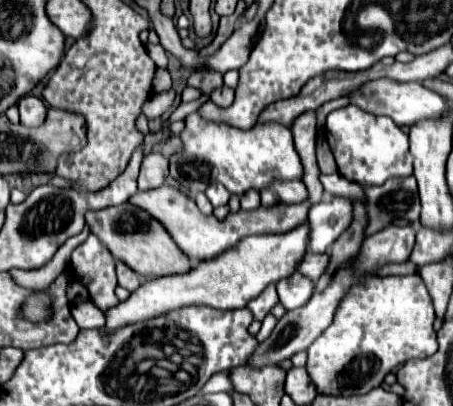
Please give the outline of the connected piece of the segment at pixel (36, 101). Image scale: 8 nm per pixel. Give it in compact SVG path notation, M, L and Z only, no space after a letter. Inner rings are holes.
M28 94L18 100L18 108L20 108L20 122L24 126L38 126L44 122L46 104L42 102L42 98Z

